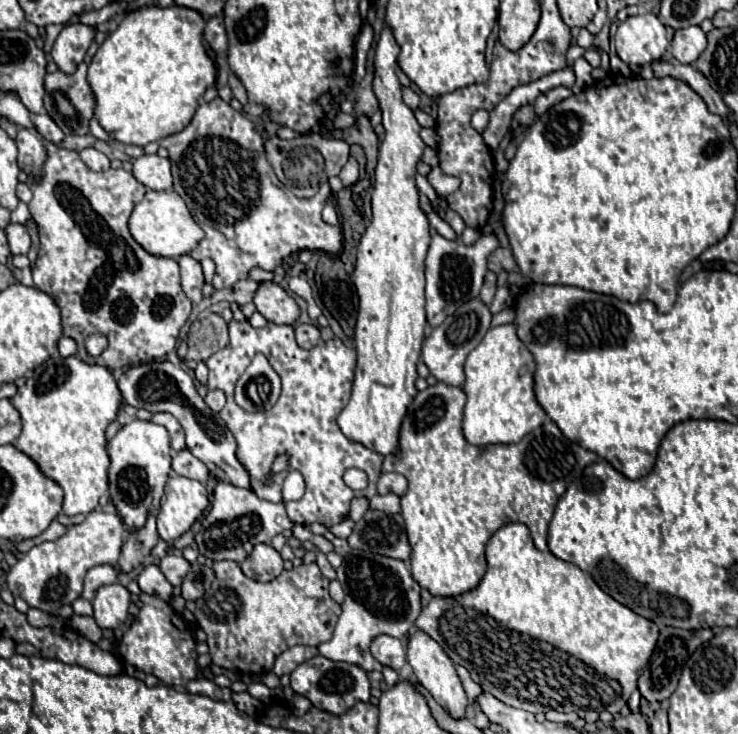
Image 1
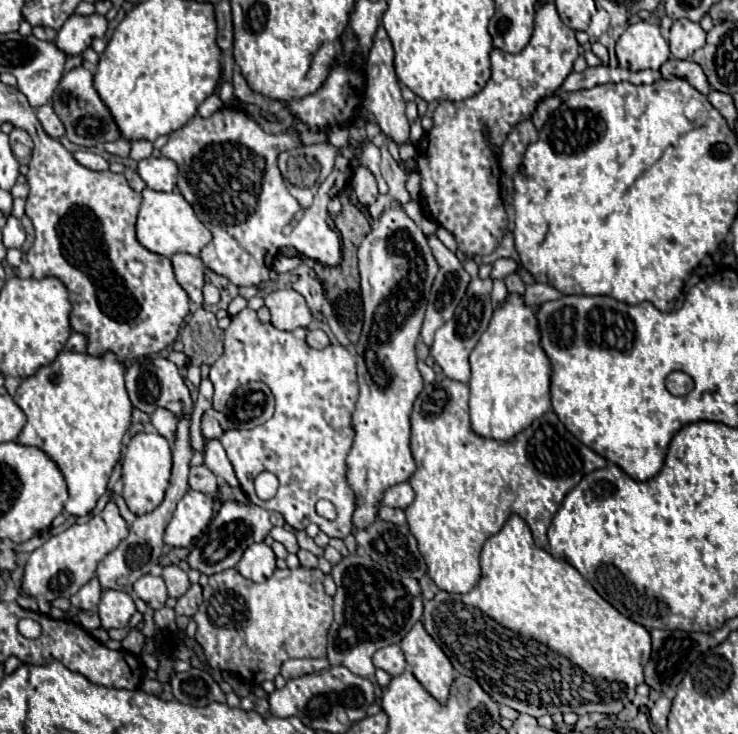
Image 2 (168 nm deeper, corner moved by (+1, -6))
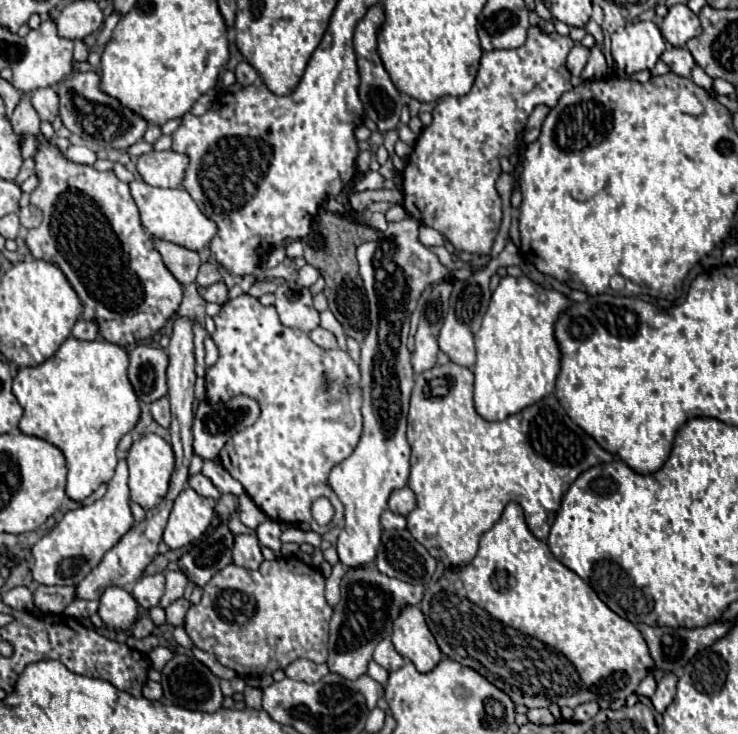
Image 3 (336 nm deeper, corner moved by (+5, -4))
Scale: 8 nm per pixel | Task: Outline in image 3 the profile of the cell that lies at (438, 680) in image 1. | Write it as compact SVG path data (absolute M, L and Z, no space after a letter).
M408 606L408 610L400 614L392 632L392 642L396 652L408 658L422 674L432 672L442 660L440 648L428 630L418 606Z

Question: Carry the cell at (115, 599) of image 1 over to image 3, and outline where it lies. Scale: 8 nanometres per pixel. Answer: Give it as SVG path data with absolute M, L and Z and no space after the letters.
M110 586L104 590L100 596L100 608L98 616L106 626L118 628L118 630L128 630L138 616L138 604L132 598L130 592L118 586Z

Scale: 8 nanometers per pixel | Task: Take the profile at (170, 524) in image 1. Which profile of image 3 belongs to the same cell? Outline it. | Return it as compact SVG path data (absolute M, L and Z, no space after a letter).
M184 488L174 502L170 520L164 528L164 542L170 550L182 548L188 542L202 536L214 516L214 502L196 494L192 488Z

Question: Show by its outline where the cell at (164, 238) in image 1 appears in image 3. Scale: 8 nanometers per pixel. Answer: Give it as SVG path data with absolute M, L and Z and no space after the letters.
M134 180L130 182L130 192L140 210L142 226L154 240L166 240L166 242L184 246L188 250L202 250L216 234L216 224L200 212L200 208L182 188L164 190L164 188L148 186L144 180Z

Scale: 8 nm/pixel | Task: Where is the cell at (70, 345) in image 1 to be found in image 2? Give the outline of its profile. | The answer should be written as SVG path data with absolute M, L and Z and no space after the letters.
M72 332L72 336L66 342L66 350L74 352L86 352L86 336L80 332Z

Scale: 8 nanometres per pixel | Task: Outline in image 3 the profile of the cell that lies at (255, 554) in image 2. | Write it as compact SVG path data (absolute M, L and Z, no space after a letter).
M250 534L236 536L232 554L234 554L234 564L246 570L258 570L260 564L264 562L262 552L260 552L260 542L256 536L250 536Z

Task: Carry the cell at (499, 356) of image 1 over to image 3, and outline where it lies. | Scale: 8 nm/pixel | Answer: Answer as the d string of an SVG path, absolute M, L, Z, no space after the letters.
M506 276L500 280L482 326L474 334L474 408L484 420L502 422L554 392L554 380L560 370L560 352L552 326L560 310L568 304L570 300L564 294L544 290L526 276Z

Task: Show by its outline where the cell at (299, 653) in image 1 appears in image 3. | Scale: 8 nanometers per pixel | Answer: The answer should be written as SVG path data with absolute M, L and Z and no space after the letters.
M298 658L294 662L290 662L286 668L284 668L286 676L288 678L294 678L294 680L302 680L302 682L318 682L322 676L326 676L330 670L326 664L316 664L308 658Z

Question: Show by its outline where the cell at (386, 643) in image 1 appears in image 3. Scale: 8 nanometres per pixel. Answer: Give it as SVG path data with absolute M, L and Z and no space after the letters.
M384 638L376 650L374 650L374 662L378 662L382 668L386 668L388 672L398 670L400 666L404 666L404 658L394 650L394 644L390 638Z

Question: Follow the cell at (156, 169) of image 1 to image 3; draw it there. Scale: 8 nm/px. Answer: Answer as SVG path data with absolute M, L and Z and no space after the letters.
M174 150L148 152L138 158L138 174L150 186L158 188L178 188L184 178L188 158Z

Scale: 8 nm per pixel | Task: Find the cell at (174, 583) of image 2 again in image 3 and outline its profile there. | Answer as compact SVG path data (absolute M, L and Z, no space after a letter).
M166 570L164 576L166 576L166 592L164 592L162 600L160 600L160 606L162 606L162 608L166 608L166 606L170 606L174 600L182 598L182 596L184 596L186 582L188 582L186 574L182 574L180 570L176 570L176 572Z

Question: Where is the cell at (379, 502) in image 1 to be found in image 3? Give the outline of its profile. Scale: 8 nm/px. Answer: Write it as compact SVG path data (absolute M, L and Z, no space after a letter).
M384 510L382 512L382 518L380 518L380 522L382 522L382 526L386 528L386 530L392 530L392 528L406 528L406 518L404 516L400 516L400 514L394 514L394 512L390 512L390 510Z

